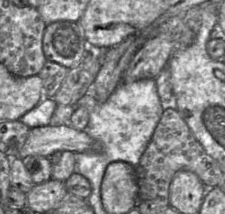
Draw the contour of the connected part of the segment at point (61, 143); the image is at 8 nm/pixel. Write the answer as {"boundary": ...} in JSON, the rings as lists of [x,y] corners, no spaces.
{"boundary":[[[70,124],[60,126],[40,126],[30,128],[28,137],[19,152],[19,158],[23,159],[31,155],[41,155],[49,157],[55,152],[71,151],[74,153],[83,153],[95,151],[98,144],[83,130],[77,130]]]}

